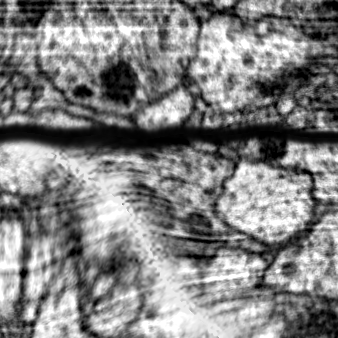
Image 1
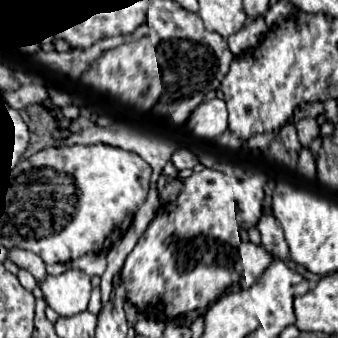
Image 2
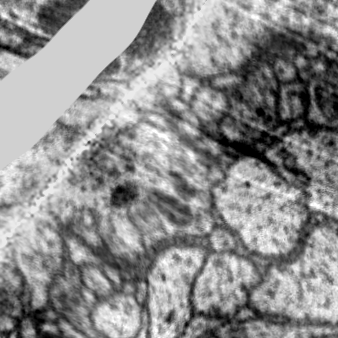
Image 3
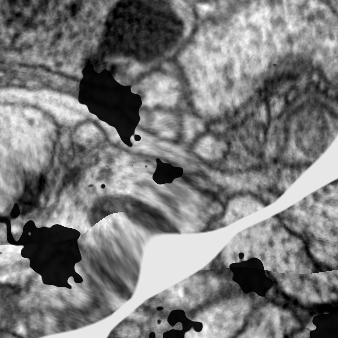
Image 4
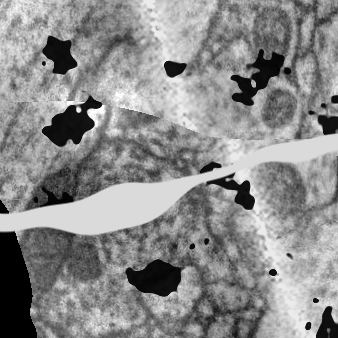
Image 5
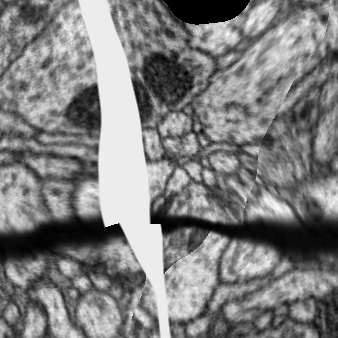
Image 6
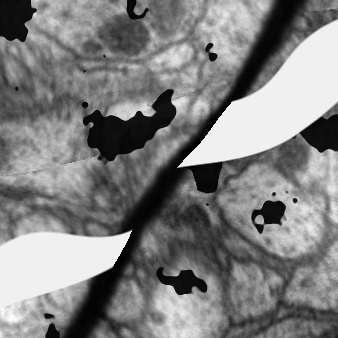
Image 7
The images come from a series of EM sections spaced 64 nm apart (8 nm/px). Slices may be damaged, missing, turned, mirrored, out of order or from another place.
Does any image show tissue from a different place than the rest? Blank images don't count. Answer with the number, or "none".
5

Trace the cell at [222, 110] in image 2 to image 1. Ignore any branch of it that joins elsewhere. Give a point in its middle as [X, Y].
[170, 113]

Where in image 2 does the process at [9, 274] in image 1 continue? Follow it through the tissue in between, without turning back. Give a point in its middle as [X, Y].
[74, 292]

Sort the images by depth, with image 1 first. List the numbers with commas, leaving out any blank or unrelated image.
1, 7, 6, 3, 4, 2

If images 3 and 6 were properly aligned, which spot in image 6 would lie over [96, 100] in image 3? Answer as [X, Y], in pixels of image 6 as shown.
[92, 158]

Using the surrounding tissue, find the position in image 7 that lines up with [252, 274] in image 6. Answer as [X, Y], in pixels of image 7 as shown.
[255, 317]

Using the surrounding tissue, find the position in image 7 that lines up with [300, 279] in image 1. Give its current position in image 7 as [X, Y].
[323, 296]

